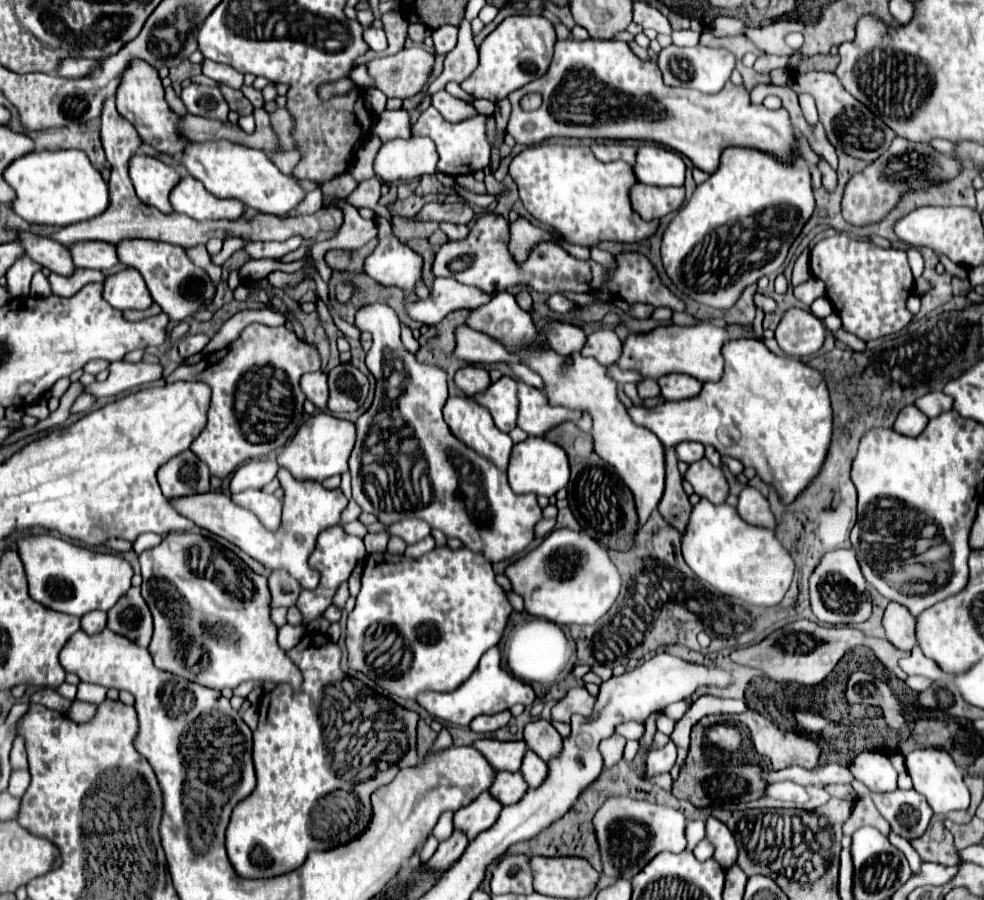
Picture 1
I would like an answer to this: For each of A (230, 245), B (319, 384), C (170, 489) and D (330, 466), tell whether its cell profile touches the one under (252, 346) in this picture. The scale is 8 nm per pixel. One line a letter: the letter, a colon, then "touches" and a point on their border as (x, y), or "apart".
A: apart
B: touches (299, 382)
C: touches (201, 460)
D: touches (290, 438)

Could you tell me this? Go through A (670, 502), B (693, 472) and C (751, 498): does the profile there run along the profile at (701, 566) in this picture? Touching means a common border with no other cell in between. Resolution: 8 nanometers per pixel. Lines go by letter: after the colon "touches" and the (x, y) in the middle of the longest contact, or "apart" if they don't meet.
A: touches (688, 522)
B: touches (712, 502)
C: touches (749, 522)

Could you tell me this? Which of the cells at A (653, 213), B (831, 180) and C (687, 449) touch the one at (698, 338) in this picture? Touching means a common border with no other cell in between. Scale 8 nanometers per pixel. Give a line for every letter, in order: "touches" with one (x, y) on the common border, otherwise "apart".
A: apart
B: apart
C: apart

